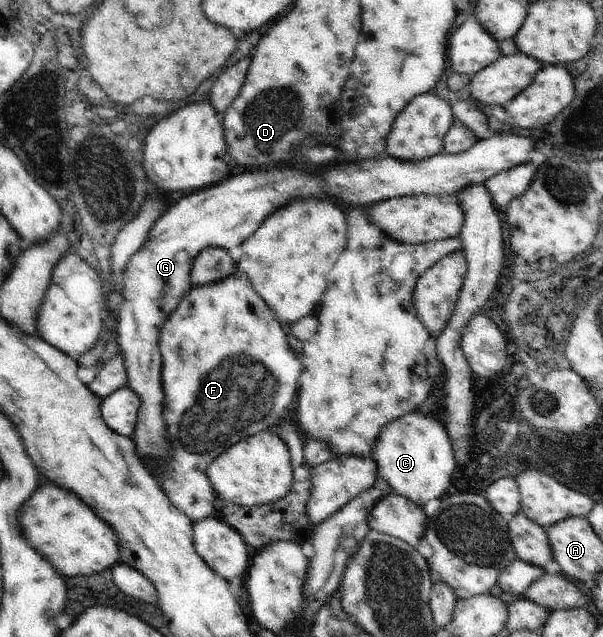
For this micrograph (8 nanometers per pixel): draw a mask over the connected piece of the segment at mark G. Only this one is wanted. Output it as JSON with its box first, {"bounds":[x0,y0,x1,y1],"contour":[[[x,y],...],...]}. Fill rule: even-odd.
{"bounds":[115,132,535,458],"contour":[[[500,132],[499,134],[490,135],[488,138],[483,140],[478,140],[469,150],[465,152],[460,152],[459,154],[449,154],[449,153],[439,153],[435,154],[431,158],[427,158],[427,160],[421,160],[421,162],[403,162],[403,160],[397,160],[396,158],[391,158],[391,156],[387,156],[387,158],[383,158],[383,160],[371,160],[371,162],[357,162],[357,164],[351,164],[351,166],[347,166],[347,164],[341,164],[341,166],[337,166],[337,168],[331,168],[331,170],[325,170],[323,174],[303,174],[301,170],[269,170],[269,172],[235,172],[237,176],[233,176],[233,172],[231,174],[227,174],[227,180],[225,182],[221,182],[221,184],[215,184],[215,186],[211,186],[211,188],[207,188],[207,190],[201,190],[201,192],[195,192],[195,194],[191,194],[191,196],[185,196],[185,198],[181,198],[179,202],[175,202],[153,226],[151,226],[151,230],[149,230],[149,236],[147,236],[147,240],[143,242],[143,246],[131,256],[131,262],[127,262],[127,268],[125,268],[125,274],[123,274],[123,282],[125,282],[125,286],[123,286],[123,302],[121,303],[121,310],[117,311],[117,323],[115,324],[115,340],[119,343],[121,356],[124,356],[125,359],[125,370],[127,373],[127,388],[131,388],[133,392],[136,392],[141,398],[141,406],[139,409],[139,420],[137,420],[137,430],[135,430],[135,442],[137,442],[137,452],[141,454],[141,456],[147,456],[147,454],[151,454],[153,458],[155,456],[159,456],[159,454],[167,454],[167,438],[165,438],[165,430],[163,430],[163,418],[161,418],[161,410],[163,410],[163,400],[165,400],[165,394],[163,392],[163,382],[161,380],[162,377],[162,354],[159,348],[159,336],[161,334],[162,326],[165,324],[165,320],[173,314],[173,310],[177,308],[177,304],[179,304],[179,300],[191,290],[191,266],[193,266],[193,260],[203,252],[203,250],[207,248],[215,248],[215,246],[219,246],[219,248],[227,249],[228,251],[236,252],[239,249],[240,244],[245,242],[245,238],[249,238],[251,234],[261,226],[261,222],[267,218],[267,214],[271,214],[271,210],[277,210],[279,206],[283,206],[283,202],[291,202],[291,198],[307,198],[307,196],[315,196],[315,198],[325,198],[325,196],[329,196],[329,198],[339,198],[339,200],[343,200],[345,204],[353,204],[353,206],[371,206],[371,204],[377,204],[377,200],[389,200],[397,197],[406,197],[406,196],[421,196],[421,195],[435,195],[435,196],[449,196],[455,195],[457,192],[463,190],[463,188],[467,188],[467,186],[471,186],[471,184],[484,184],[486,180],[489,180],[491,177],[499,174],[500,172],[511,170],[516,166],[521,166],[521,164],[527,164],[531,160],[531,152],[535,151],[533,148],[533,140],[529,137],[521,136],[517,133],[504,134]]]}

